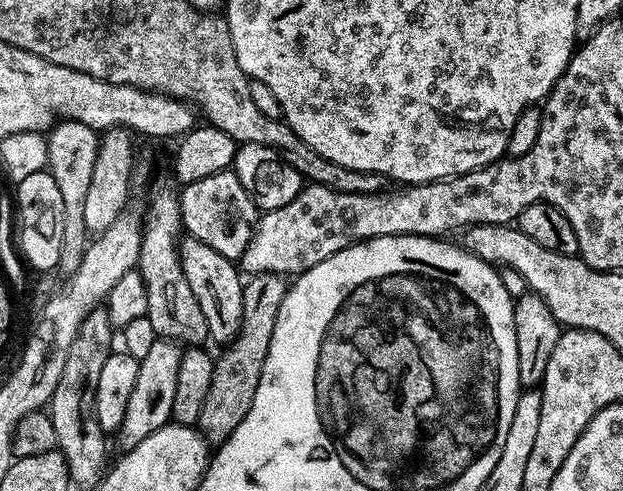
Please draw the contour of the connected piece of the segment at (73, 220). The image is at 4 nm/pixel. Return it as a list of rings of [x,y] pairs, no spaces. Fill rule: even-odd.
[[[62,119],[49,130],[46,137],[48,159],[46,164],[60,195],[64,199],[64,239],[60,243],[60,259],[57,272],[69,279],[80,267],[80,259],[88,244],[88,234],[84,227],[84,203],[88,196],[88,186],[92,183],[92,170],[96,167],[96,151],[99,134],[92,127],[79,121]]]

